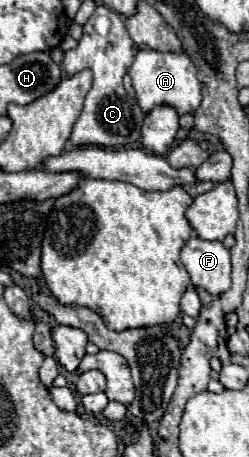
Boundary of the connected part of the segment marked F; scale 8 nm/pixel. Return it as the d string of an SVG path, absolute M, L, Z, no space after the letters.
M192 235L184 243L180 259L194 287L204 287L214 295L230 289L230 251L222 241L204 241Z

